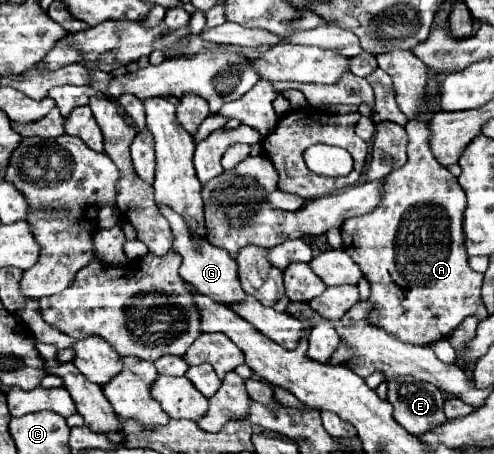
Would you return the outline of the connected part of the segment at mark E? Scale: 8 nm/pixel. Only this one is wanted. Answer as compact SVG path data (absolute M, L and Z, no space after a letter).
M410 376L396 378L396 380L388 382L388 400L394 406L394 420L414 436L430 432L430 430L434 430L446 422L446 416L442 410L444 396L434 384L428 384L428 382L410 378Z

